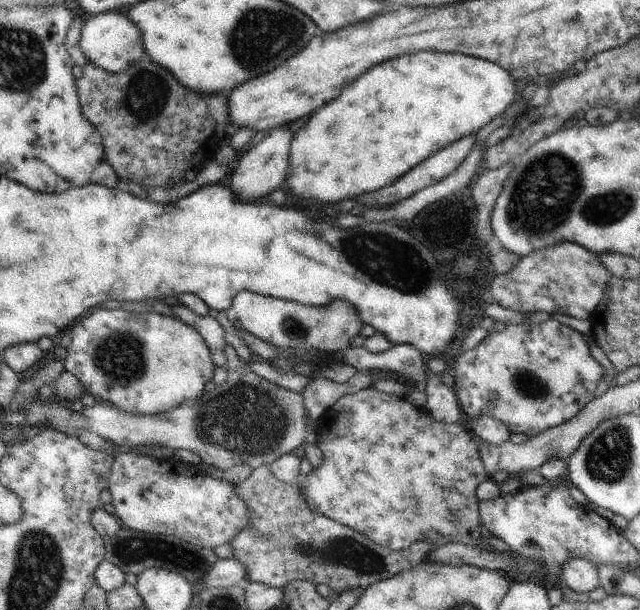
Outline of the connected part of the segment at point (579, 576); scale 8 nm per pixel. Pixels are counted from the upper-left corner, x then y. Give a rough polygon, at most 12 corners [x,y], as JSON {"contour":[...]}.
{"contour":[[579,556],[561,568],[562,581],[576,593],[599,585],[592,562]]}

